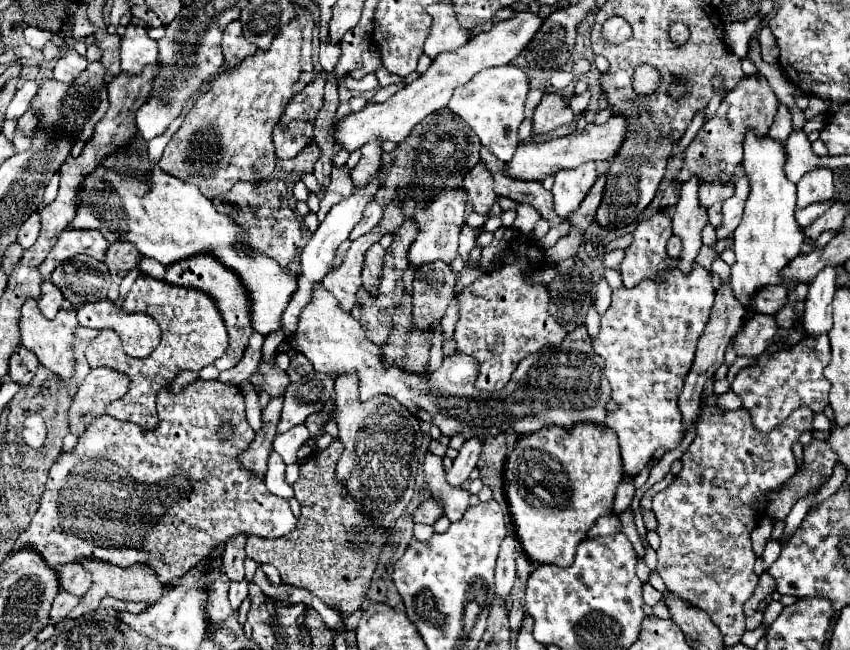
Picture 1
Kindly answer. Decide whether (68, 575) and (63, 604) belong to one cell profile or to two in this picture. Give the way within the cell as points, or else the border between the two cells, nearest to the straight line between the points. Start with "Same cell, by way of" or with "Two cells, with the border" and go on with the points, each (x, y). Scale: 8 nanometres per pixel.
Two cells, with the border (60, 591), (69, 592), (69, 594), (73, 594), (73, 596), (82, 597)

